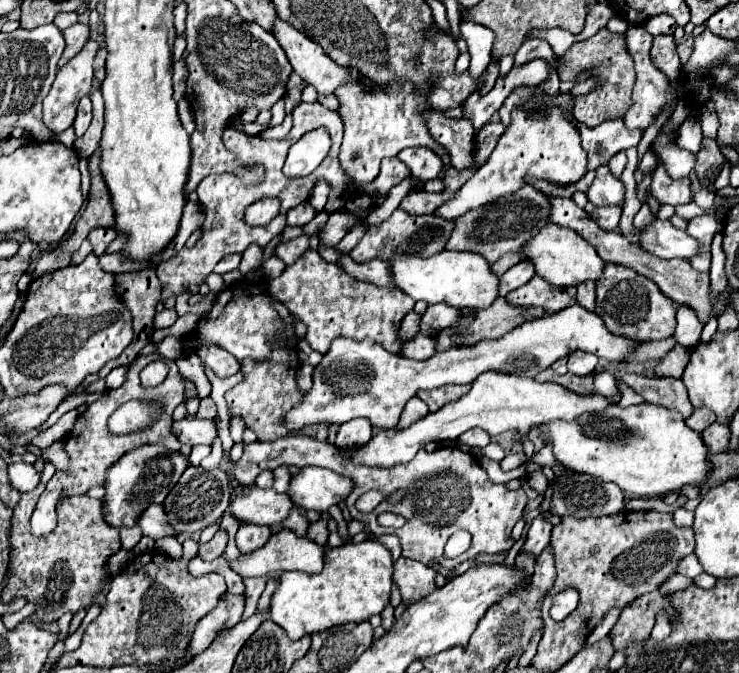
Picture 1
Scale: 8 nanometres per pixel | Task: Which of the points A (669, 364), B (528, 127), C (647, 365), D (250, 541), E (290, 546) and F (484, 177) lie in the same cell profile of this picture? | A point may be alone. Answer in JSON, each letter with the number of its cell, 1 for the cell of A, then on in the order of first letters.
{"A":1,"B":2,"C":3,"D":4,"E":5,"F":2}

